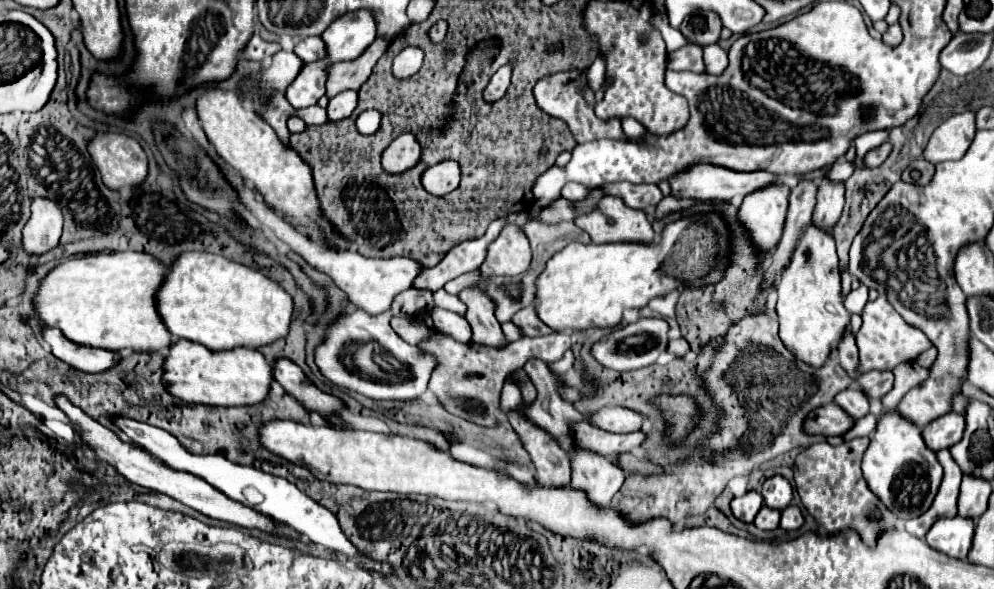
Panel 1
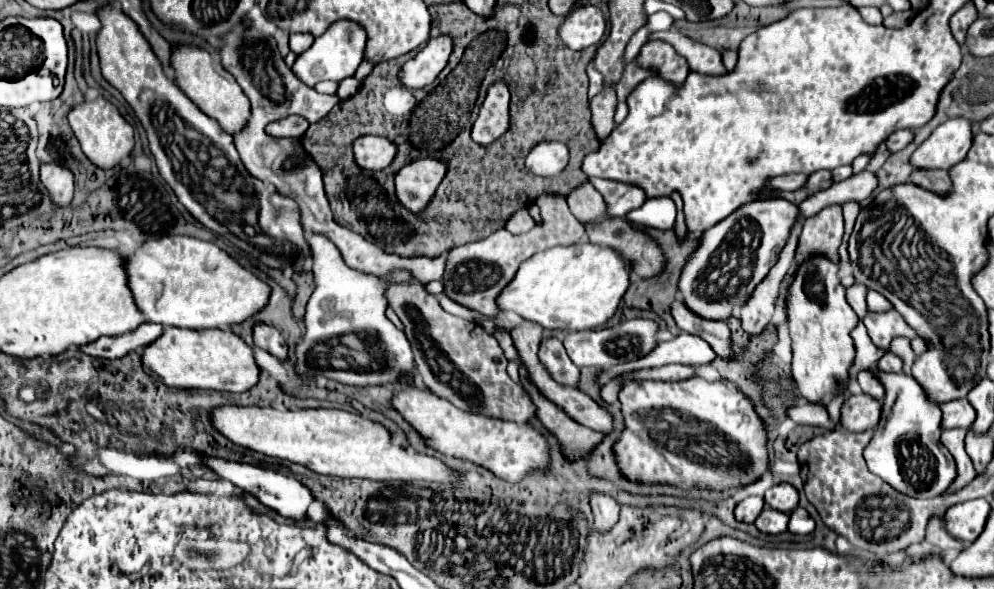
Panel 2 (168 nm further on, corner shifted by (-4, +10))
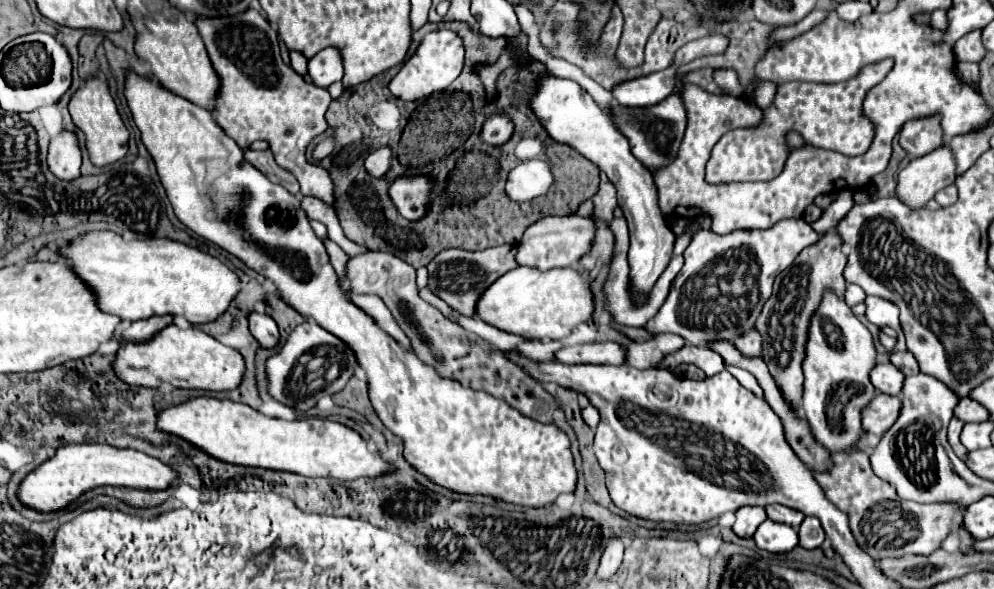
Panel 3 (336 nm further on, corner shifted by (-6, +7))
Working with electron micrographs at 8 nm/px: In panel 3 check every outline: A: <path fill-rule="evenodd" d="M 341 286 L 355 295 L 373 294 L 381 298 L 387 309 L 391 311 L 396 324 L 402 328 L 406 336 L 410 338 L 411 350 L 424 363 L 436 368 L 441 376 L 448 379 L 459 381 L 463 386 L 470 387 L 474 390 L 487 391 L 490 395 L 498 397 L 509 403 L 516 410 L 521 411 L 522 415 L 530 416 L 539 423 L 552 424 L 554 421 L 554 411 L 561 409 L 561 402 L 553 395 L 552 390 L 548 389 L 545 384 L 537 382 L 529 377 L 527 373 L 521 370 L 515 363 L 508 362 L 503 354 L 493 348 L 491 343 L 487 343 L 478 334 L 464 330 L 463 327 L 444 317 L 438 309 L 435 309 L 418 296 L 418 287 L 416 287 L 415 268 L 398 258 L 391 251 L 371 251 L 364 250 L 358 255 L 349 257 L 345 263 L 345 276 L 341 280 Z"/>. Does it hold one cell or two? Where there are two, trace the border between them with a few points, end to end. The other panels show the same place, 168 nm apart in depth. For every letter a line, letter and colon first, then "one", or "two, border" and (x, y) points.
A: one

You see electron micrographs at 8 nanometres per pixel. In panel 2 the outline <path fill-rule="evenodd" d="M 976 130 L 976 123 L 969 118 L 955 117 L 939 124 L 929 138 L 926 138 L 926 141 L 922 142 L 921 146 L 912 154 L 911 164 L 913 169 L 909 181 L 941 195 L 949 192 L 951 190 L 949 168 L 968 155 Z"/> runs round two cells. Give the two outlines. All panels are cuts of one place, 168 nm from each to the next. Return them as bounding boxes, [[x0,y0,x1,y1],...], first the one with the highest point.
[[911,118,976,171],[909,167,951,195]]

